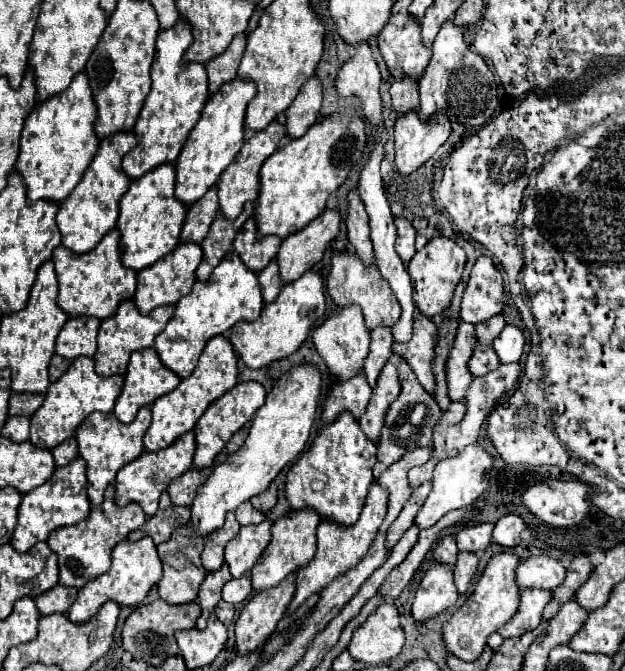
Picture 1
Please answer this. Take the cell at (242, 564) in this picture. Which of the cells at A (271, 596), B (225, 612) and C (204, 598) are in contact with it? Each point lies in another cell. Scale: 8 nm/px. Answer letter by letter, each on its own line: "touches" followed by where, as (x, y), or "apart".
A: apart
B: apart
C: touches (228, 568)

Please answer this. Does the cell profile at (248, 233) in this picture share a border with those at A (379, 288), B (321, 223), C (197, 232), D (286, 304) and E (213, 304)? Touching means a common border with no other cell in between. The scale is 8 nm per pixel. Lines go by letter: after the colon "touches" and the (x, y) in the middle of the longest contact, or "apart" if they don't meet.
A: apart
B: touches (278, 249)
C: apart
D: apart
E: touches (244, 261)

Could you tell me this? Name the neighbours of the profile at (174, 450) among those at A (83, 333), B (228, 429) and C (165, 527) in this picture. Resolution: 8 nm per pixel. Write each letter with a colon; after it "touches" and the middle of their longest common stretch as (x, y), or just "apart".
A: apart
B: touches (196, 446)
C: touches (158, 503)

